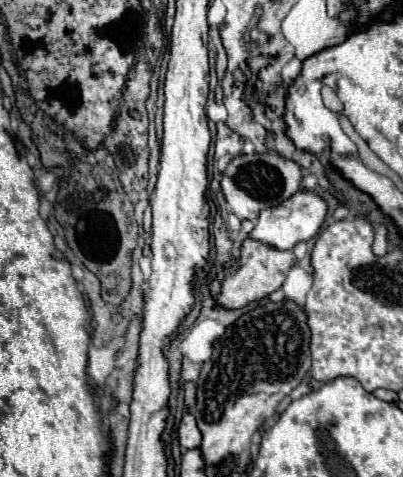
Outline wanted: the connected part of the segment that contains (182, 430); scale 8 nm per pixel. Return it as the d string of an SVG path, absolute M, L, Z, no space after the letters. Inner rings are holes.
M184 414L180 426L178 426L178 442L182 448L198 448L202 442L202 434L196 426L196 420L192 414Z

